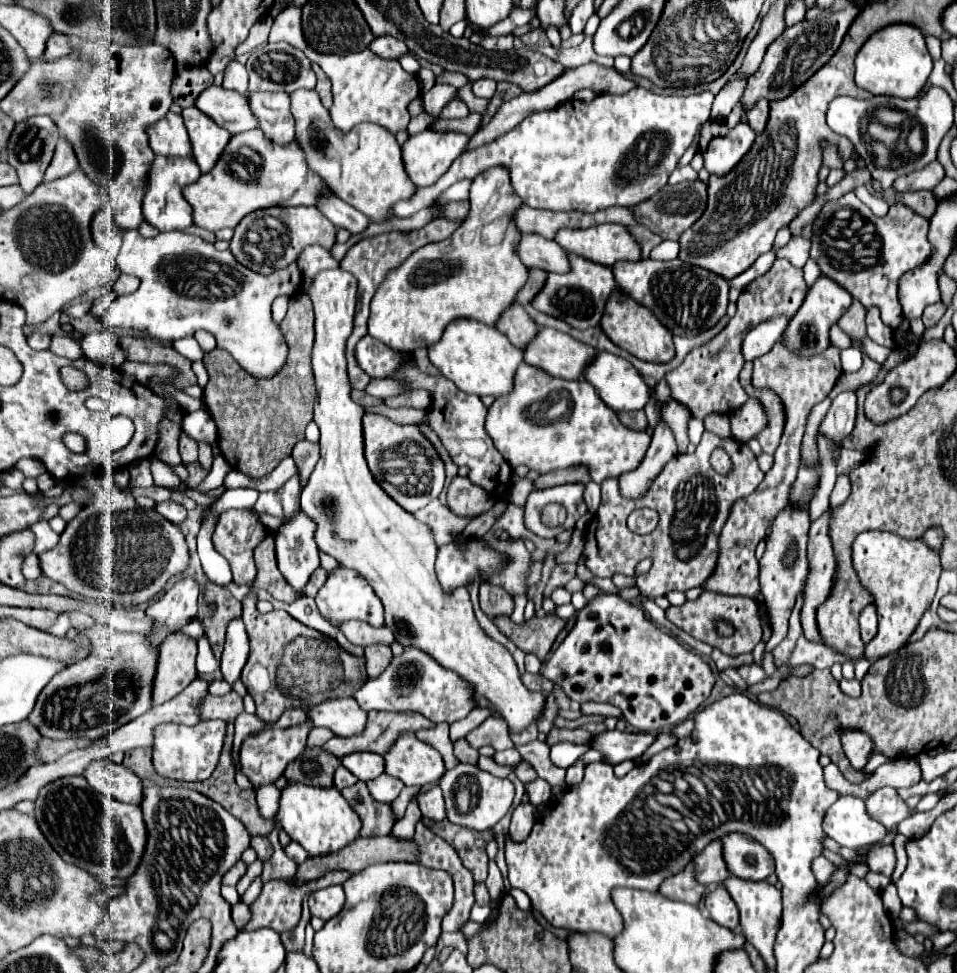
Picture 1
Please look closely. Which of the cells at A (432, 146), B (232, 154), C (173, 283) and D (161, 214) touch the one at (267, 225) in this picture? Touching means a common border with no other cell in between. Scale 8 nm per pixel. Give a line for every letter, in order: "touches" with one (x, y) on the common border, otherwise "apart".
A: apart
B: touches (270, 207)
C: touches (257, 271)
D: apart

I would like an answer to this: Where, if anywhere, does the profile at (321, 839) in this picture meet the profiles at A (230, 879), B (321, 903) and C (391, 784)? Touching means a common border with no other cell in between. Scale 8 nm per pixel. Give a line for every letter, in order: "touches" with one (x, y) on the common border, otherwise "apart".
A: apart
B: apart
C: apart

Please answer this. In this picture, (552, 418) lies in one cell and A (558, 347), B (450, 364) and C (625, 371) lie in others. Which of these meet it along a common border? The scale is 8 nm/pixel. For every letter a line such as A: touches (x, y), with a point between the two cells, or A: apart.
A: touches (550, 373)
B: touches (512, 382)
C: touches (597, 393)

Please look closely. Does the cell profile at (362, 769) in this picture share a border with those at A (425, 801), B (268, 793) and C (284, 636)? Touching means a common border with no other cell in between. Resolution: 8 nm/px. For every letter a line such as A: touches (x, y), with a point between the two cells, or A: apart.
A: apart
B: apart
C: apart

